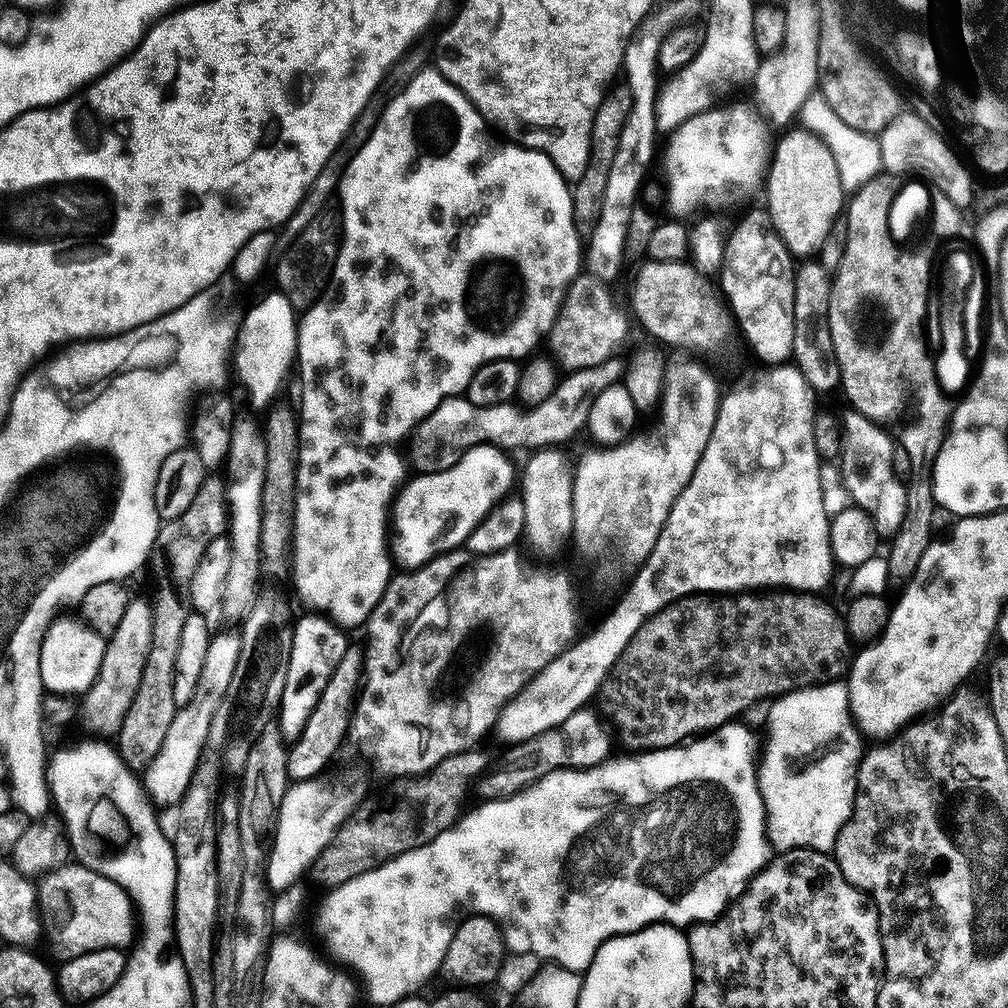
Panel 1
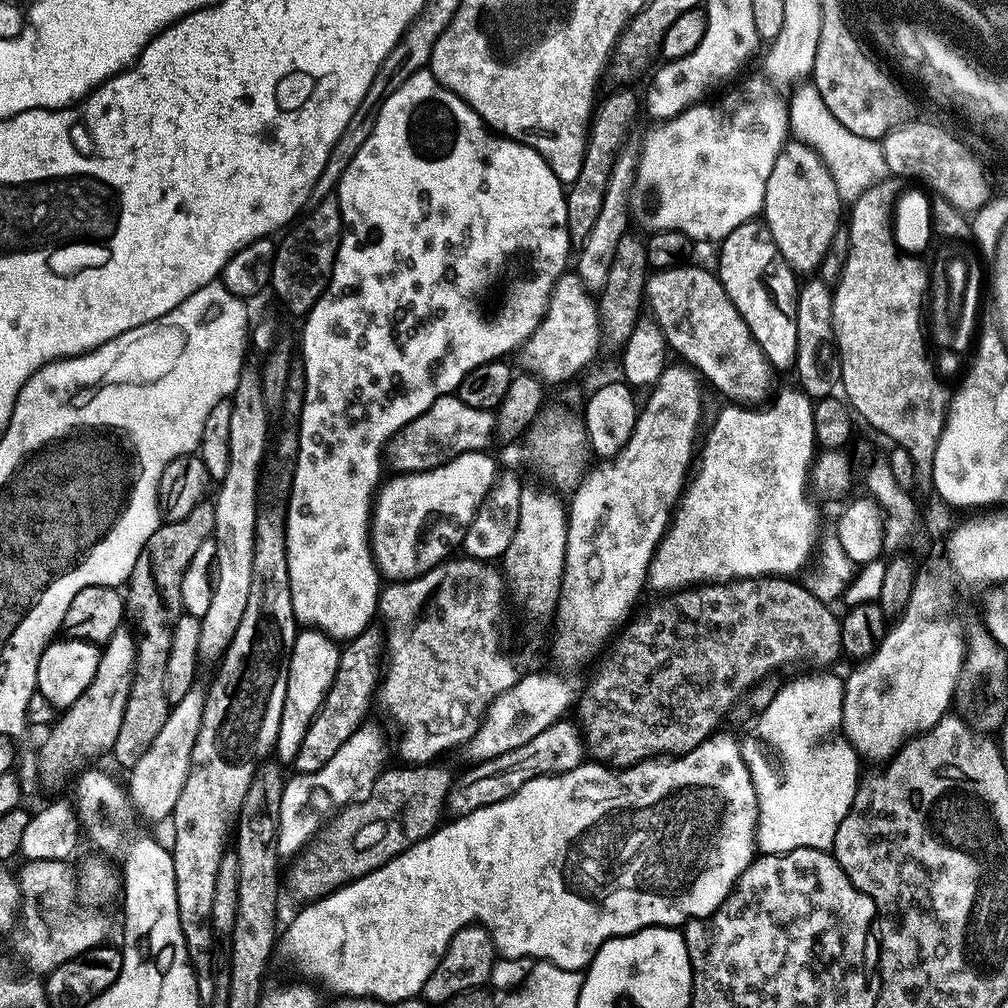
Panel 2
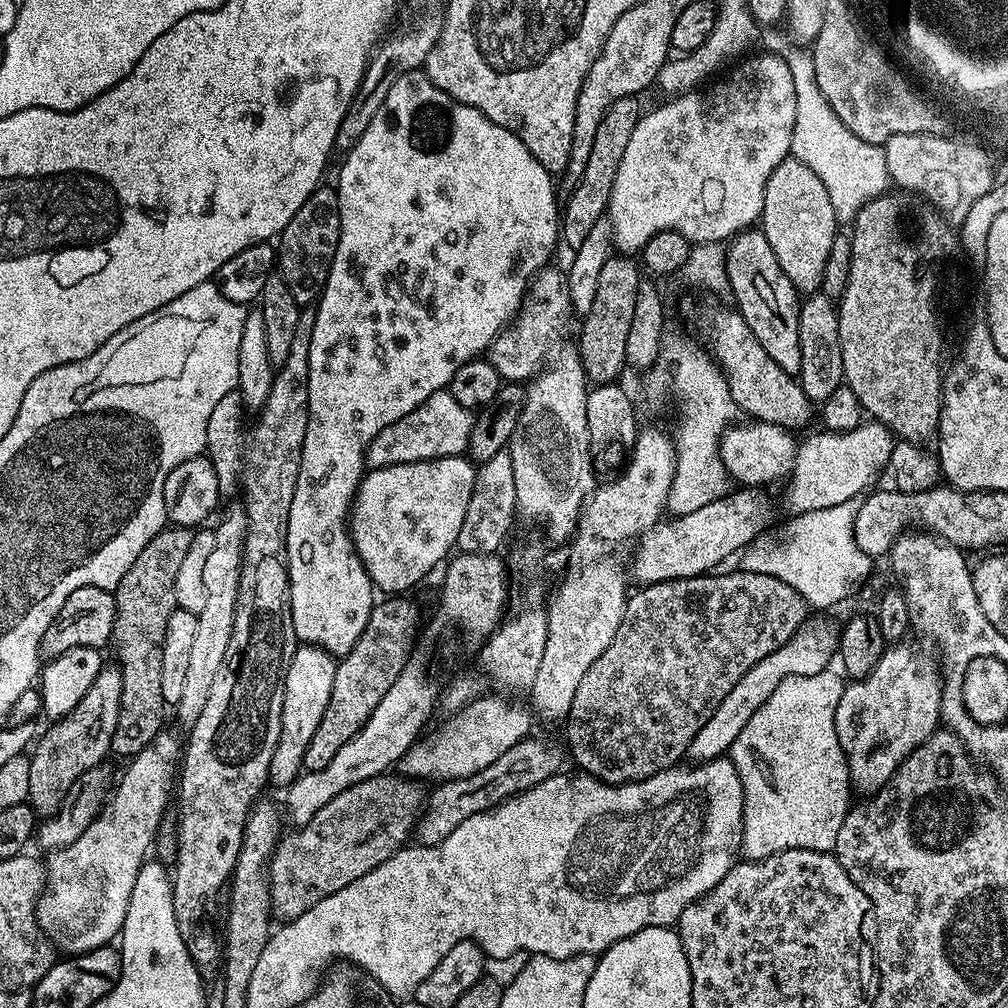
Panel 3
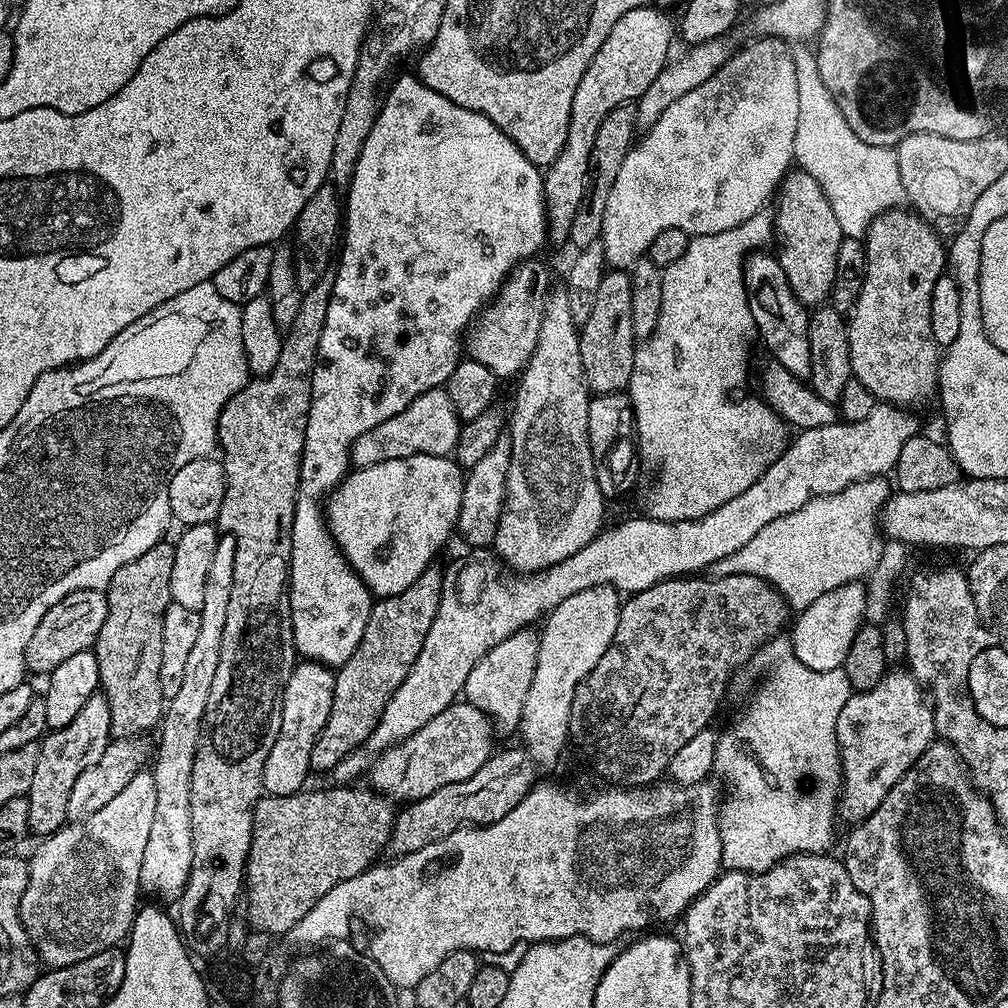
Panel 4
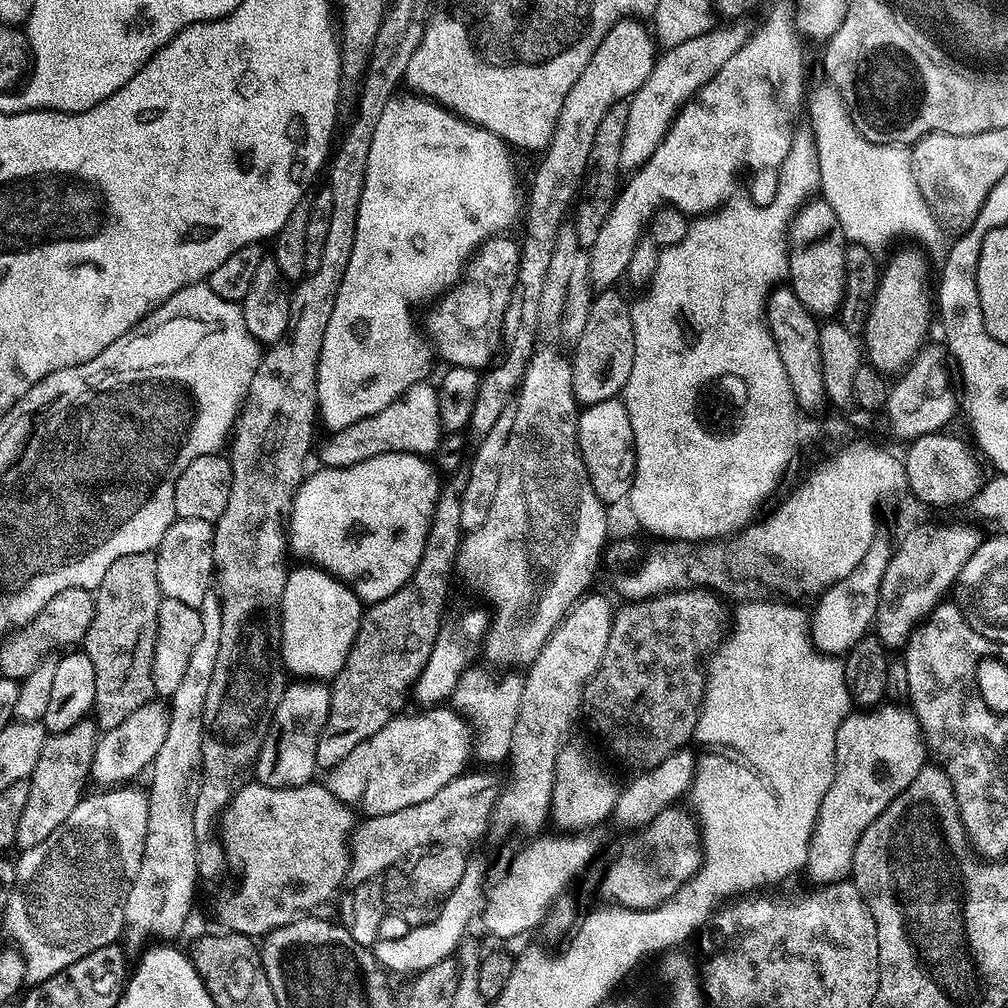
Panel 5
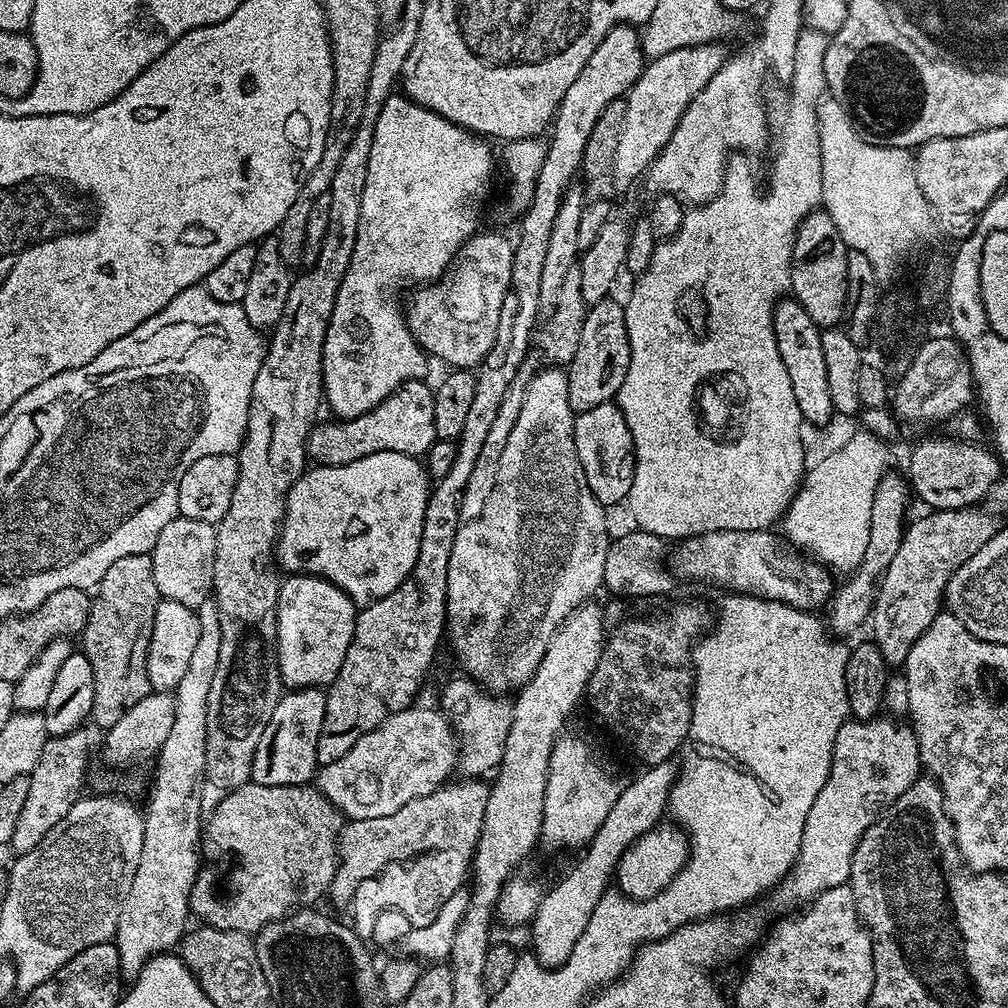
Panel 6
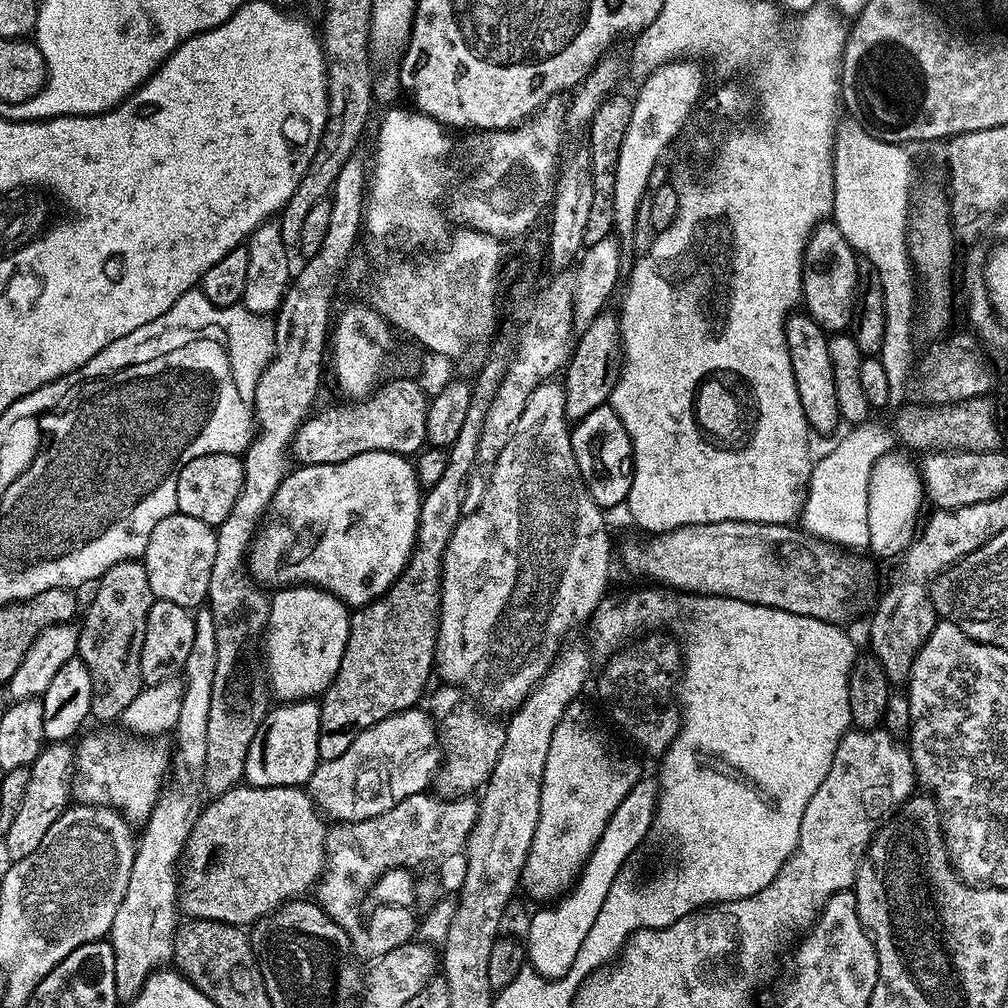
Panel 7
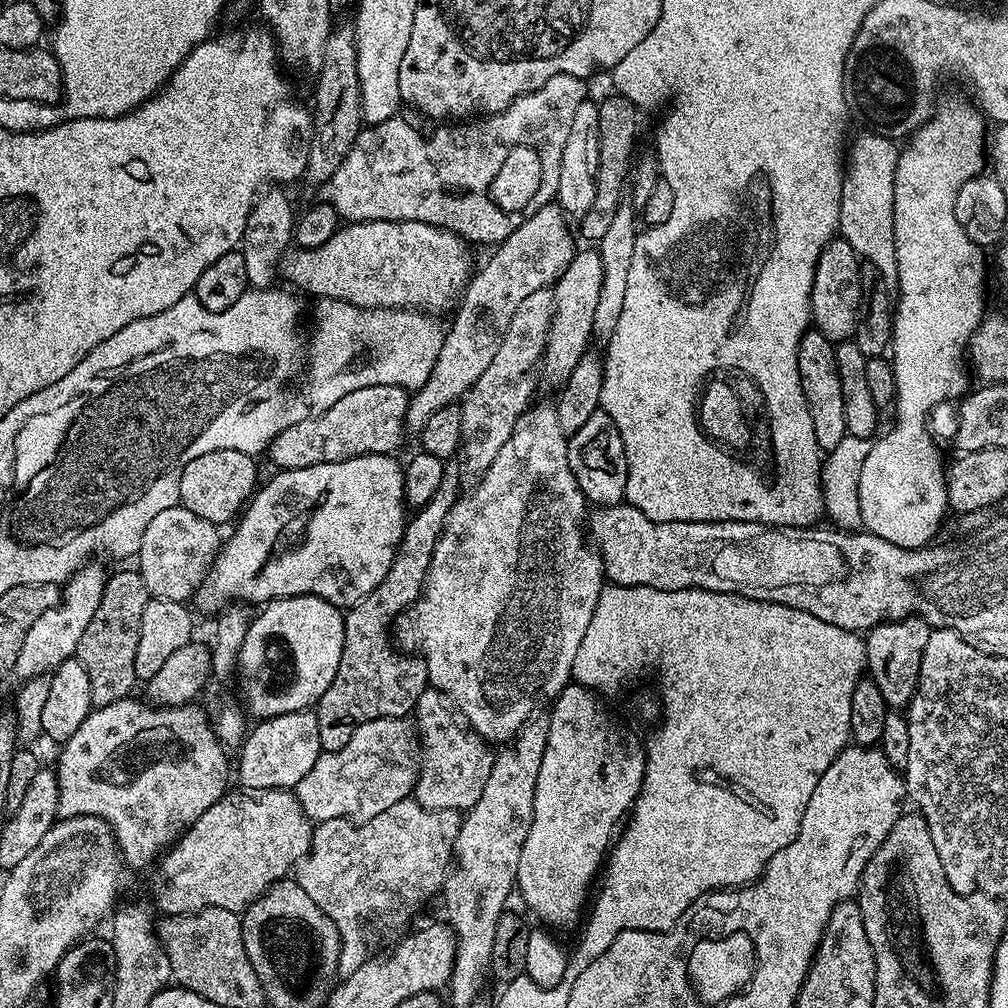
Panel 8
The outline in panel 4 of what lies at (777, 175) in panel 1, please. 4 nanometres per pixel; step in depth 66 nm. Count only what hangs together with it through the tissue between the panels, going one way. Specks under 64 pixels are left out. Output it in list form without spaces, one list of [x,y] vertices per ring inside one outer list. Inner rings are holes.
[[[803,170],[789,171],[782,181],[779,196],[774,211],[774,245],[786,282],[790,282],[790,290],[794,290],[801,304],[823,305],[832,295],[838,246],[845,234],[838,226],[838,218],[834,218],[834,210],[830,210],[826,194],[822,194],[822,186],[818,186],[810,174]]]

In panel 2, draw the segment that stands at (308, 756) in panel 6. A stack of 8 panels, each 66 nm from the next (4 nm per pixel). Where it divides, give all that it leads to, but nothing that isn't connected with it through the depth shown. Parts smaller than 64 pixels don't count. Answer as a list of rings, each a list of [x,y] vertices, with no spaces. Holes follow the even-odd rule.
[[[297,631],[288,663],[286,702],[282,702],[282,718],[278,722],[278,738],[274,749],[275,759],[281,765],[291,765],[295,761],[298,746],[302,746],[302,738],[306,738],[306,730],[310,730],[314,718],[320,712],[334,682],[334,674],[338,674],[341,651],[341,645],[324,632]]]

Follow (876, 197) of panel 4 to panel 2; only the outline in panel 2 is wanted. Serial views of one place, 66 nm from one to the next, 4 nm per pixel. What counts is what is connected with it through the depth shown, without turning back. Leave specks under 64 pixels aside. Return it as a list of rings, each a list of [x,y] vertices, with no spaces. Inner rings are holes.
[[[800,82],[794,89],[796,93],[793,94],[792,100],[790,96],[787,101],[788,127],[791,135],[820,156],[821,162],[830,172],[830,178],[834,180],[841,201],[851,202],[858,199],[866,190],[870,190],[870,186],[889,175],[883,147],[871,136],[859,136],[846,130],[846,126],[842,126],[842,122],[838,122],[838,118],[830,114],[815,84]]]

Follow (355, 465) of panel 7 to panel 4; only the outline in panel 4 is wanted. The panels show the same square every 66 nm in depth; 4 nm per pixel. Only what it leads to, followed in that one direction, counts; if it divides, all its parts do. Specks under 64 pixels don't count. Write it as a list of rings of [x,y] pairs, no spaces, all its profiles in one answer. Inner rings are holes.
[[[414,454],[410,458],[394,458],[390,462],[378,462],[374,466],[366,466],[365,468],[356,468],[349,471],[348,475],[341,480],[332,495],[326,501],[326,519],[328,521],[328,529],[334,538],[334,542],[340,548],[340,552],[348,560],[348,564],[356,571],[358,578],[362,581],[373,597],[383,598],[393,596],[394,594],[402,594],[402,590],[406,590],[406,586],[410,586],[425,572],[433,563],[432,560],[439,552],[440,547],[447,542],[456,532],[456,523],[458,522],[458,510],[462,506],[462,490],[464,489],[465,469],[459,468],[455,459],[451,455],[435,456],[434,454]]]

